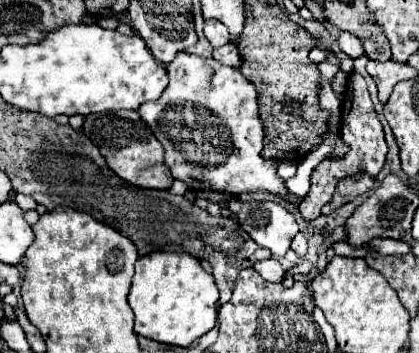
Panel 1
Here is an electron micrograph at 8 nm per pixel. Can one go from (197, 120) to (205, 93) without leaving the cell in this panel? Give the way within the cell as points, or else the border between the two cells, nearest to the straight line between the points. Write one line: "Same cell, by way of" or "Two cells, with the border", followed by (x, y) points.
Same cell, by way of (201, 110)

